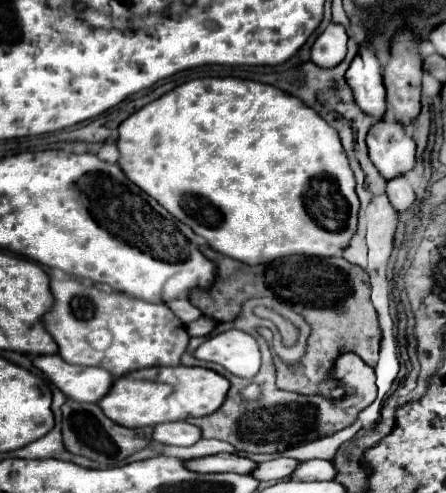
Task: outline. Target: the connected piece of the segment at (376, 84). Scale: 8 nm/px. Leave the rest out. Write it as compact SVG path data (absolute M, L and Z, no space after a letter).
M360 47L350 69L346 71L346 83L354 93L356 105L374 121L386 119L384 85L380 75L380 63L372 51Z

